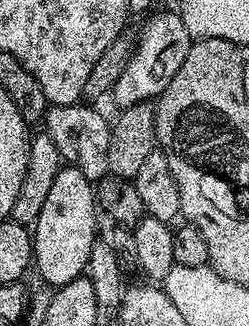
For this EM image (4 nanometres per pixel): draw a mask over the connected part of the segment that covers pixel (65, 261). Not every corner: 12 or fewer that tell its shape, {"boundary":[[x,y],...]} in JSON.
{"boundary":[[60,168],[31,229],[35,273],[60,287],[99,240],[94,182]]}

